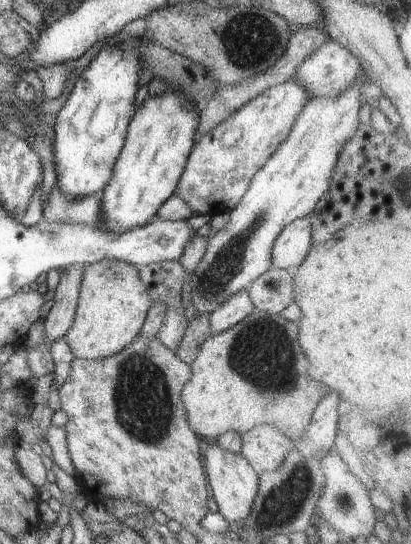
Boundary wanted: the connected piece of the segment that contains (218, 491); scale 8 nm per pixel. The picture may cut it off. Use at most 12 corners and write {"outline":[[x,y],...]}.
{"outline":[[218,444],[203,449],[219,513],[237,528],[251,513],[257,472]]}

